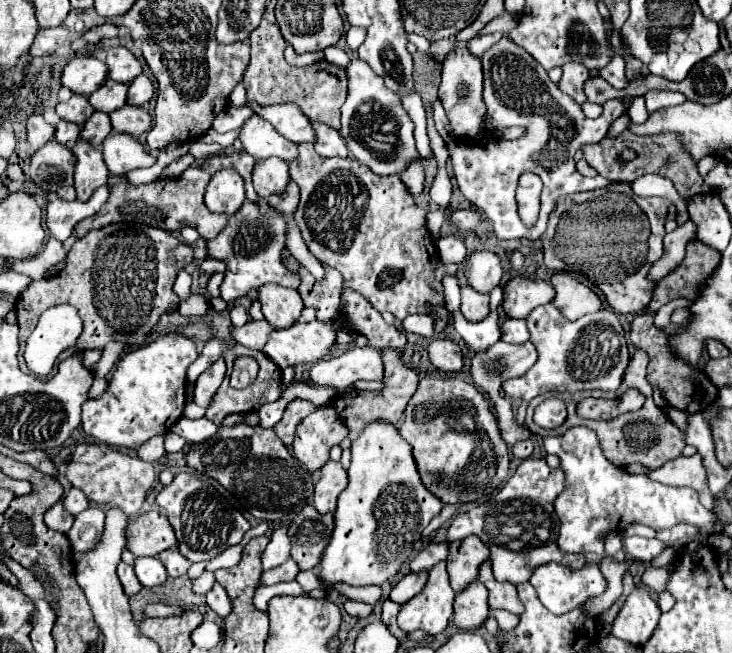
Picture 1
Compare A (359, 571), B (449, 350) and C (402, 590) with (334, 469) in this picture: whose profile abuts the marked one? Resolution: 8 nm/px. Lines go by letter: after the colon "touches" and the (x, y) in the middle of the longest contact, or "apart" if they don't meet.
A: touches (342, 491)
B: apart
C: apart

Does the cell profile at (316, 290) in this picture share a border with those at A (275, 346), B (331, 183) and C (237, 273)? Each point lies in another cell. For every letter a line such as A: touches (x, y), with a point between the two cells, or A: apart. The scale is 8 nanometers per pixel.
A: touches (324, 321)
B: touches (336, 270)
C: touches (300, 280)

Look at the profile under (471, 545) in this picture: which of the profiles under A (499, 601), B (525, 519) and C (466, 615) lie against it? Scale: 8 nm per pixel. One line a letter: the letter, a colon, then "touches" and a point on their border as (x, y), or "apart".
A: touches (479, 568)
B: touches (466, 537)
C: touches (467, 586)

